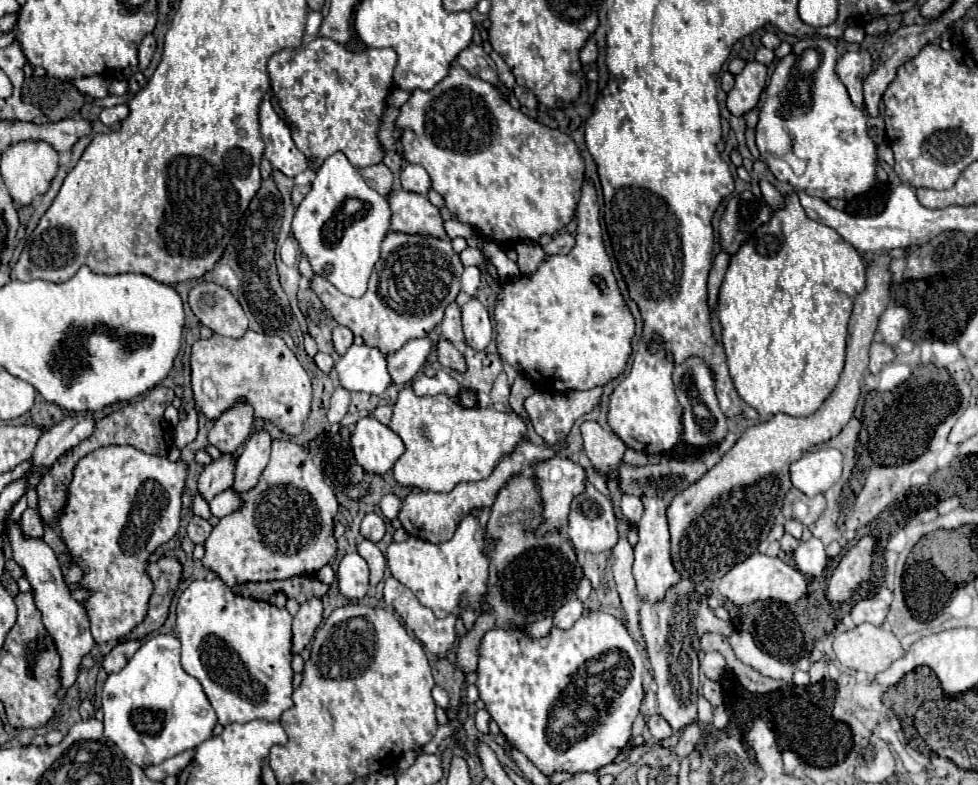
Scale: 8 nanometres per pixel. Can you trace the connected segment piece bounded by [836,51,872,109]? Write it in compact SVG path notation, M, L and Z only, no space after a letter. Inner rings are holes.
M846 53L836 63L836 75L846 85L846 91L850 93L852 103L858 109L864 109L864 97L862 97L862 81L872 71L872 59L870 53Z

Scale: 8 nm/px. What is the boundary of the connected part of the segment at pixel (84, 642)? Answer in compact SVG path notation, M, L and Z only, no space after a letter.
M8 517L4 521L4 529L6 529L6 539L10 541L12 551L14 551L14 561L22 567L24 577L32 585L34 603L36 603L38 611L42 613L44 629L52 637L54 645L56 645L56 651L62 659L62 663L60 663L60 687L62 687L62 691L66 691L68 687L72 687L76 683L82 657L86 653L90 653L90 649L96 645L92 635L90 635L88 617L82 609L82 603L72 601L54 551L42 539L34 539L34 537L24 535L24 531L20 527L20 521L10 521L10 517Z

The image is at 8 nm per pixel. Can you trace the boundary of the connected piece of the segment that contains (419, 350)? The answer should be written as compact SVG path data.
M418 337L406 341L402 349L388 355L388 371L392 373L394 383L398 385L410 383L422 369L422 365L428 361L430 353L432 353L432 341L428 337Z

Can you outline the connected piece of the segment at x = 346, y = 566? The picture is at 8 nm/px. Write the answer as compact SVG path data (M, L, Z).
M348 553L342 557L336 577L342 595L362 599L368 593L368 563L358 553Z

